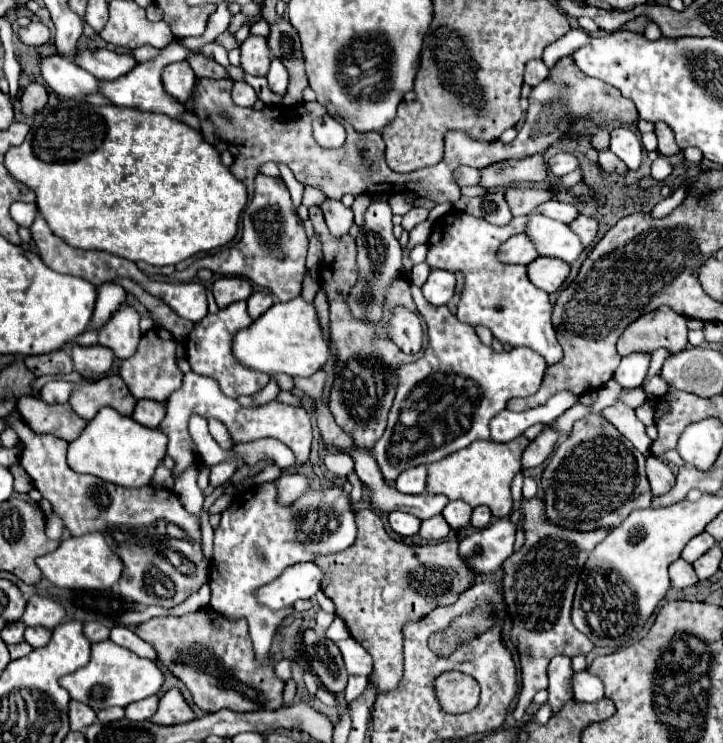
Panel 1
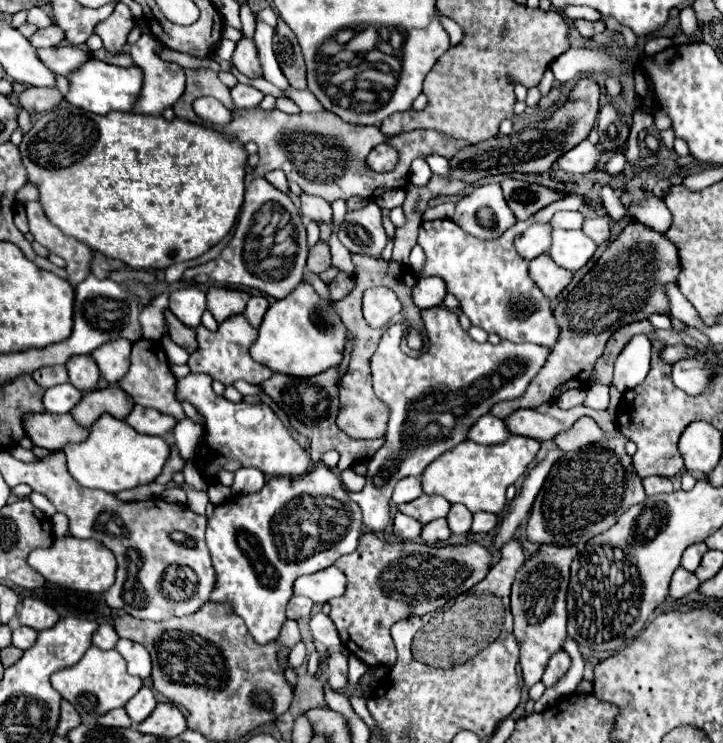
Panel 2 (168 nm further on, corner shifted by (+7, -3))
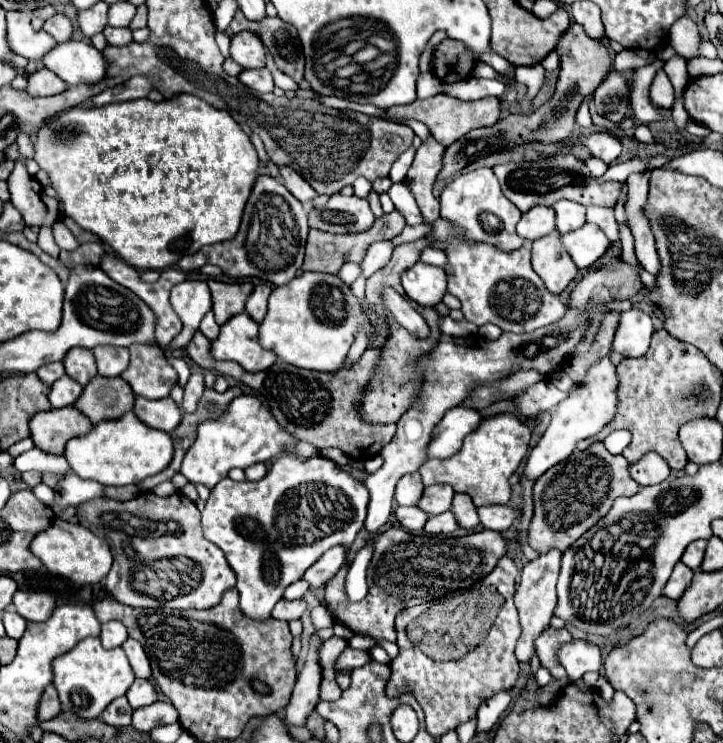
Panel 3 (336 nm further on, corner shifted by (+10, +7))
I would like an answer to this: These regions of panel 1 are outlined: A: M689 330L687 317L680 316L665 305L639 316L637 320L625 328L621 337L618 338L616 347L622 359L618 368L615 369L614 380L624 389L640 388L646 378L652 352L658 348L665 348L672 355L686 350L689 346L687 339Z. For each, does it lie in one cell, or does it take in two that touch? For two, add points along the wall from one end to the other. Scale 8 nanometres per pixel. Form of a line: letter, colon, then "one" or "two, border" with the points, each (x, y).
A: two, border (649, 355), (635, 352), (622, 357)

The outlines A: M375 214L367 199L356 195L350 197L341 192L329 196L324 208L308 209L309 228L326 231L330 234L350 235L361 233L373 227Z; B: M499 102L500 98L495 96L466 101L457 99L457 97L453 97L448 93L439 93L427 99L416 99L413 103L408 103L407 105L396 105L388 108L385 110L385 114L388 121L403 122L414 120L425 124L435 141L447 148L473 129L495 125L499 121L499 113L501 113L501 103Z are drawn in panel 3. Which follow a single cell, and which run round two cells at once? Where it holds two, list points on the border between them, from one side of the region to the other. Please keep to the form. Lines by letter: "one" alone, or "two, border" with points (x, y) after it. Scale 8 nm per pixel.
A: one
B: one

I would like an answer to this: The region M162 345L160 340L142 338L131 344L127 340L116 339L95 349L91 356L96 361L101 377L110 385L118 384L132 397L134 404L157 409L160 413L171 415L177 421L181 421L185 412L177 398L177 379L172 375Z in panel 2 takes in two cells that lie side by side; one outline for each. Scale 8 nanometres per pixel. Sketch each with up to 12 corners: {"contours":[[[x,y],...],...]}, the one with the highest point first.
{"contours":[[[159,341],[132,344],[117,383],[134,404],[185,417]],[[116,339],[91,354],[101,377],[116,385],[128,373],[132,344]]]}

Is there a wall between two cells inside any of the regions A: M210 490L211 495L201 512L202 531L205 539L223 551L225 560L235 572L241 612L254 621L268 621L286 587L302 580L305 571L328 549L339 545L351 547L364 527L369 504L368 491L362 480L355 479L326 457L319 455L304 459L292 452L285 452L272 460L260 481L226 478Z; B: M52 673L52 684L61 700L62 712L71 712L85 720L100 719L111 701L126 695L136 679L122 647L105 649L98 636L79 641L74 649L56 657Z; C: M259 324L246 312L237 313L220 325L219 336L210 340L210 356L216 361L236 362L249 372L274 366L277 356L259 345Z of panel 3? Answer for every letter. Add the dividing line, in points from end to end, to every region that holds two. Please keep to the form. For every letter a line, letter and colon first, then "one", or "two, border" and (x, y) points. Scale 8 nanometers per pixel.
A: one
B: one
C: one

